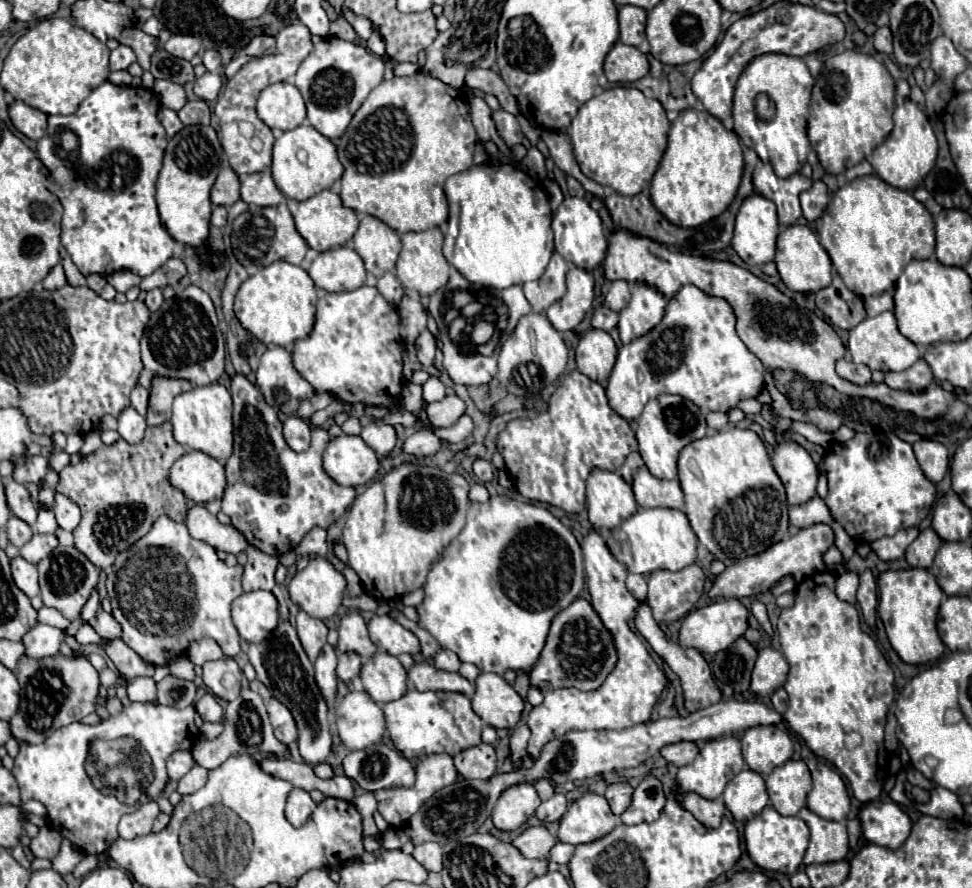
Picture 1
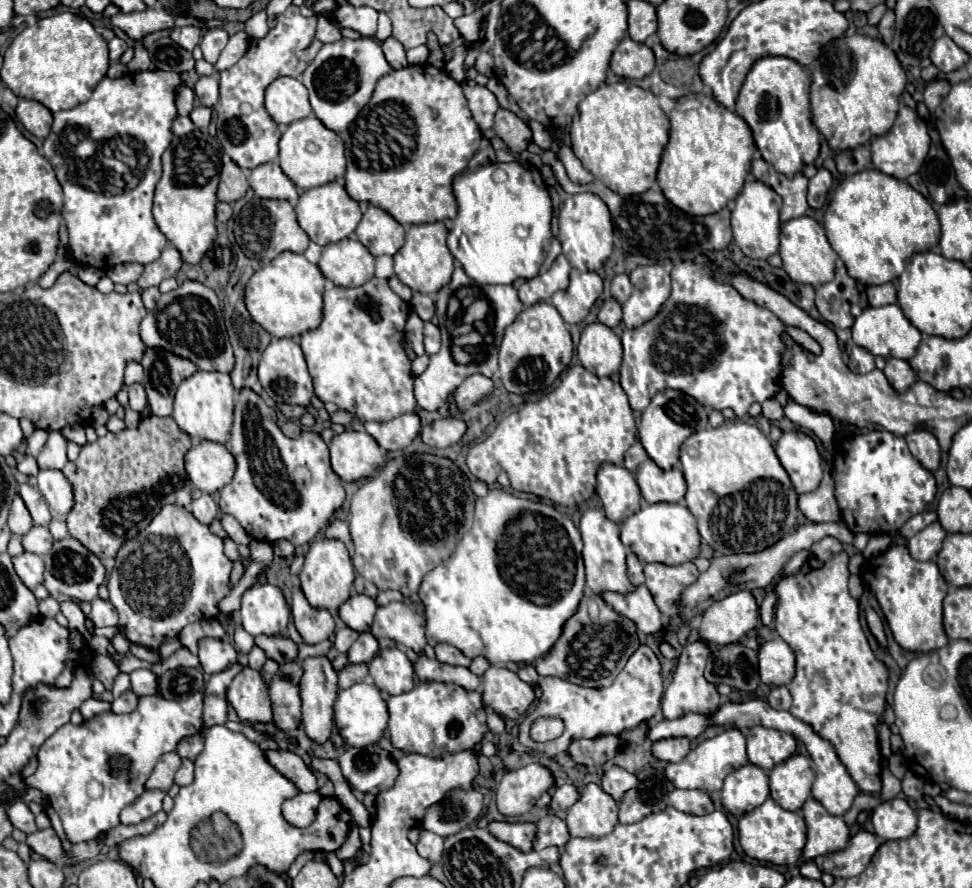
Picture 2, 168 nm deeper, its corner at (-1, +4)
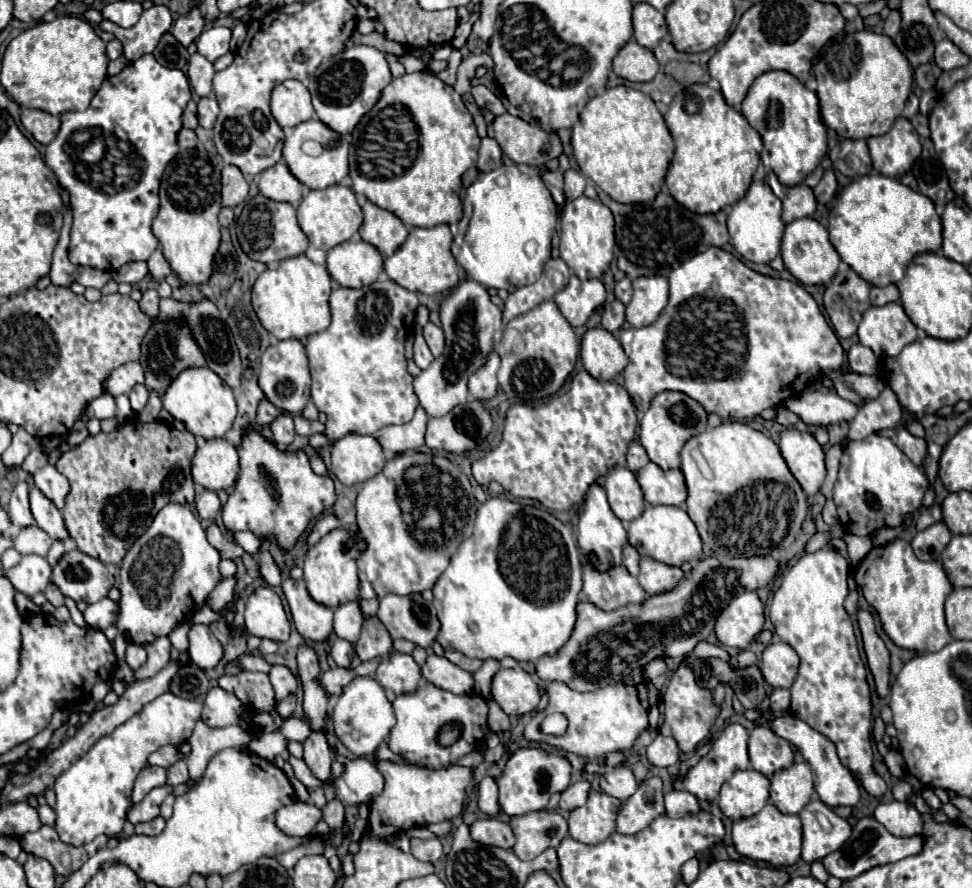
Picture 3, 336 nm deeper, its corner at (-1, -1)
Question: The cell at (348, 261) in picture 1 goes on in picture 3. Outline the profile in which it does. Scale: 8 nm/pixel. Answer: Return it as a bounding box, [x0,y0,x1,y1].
[328,241,384,287]

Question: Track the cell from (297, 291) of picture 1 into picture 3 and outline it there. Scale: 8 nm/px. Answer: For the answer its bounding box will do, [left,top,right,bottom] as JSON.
[252,255,332,339]

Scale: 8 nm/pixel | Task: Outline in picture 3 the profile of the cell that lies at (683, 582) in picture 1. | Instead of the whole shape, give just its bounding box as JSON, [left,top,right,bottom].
[638,557,684,595]

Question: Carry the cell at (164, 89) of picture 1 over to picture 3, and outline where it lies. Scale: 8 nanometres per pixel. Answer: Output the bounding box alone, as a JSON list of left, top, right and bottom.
[184,101,198,129]

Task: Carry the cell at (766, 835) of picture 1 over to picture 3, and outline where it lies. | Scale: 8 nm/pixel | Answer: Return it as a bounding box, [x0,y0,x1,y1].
[732,803,802,867]

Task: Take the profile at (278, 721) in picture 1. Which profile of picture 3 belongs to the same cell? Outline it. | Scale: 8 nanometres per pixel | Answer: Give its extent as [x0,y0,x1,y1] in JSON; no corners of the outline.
[270,665,298,699]

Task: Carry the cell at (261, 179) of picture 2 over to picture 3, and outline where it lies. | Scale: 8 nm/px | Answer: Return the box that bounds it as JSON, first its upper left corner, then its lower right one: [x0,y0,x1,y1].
[258,161,304,207]

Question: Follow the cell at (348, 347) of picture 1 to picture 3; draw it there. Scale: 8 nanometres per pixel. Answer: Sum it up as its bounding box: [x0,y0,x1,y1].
[306,279,418,443]

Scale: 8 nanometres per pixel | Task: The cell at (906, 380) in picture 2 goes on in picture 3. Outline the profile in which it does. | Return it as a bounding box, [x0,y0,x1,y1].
[848,387,902,441]

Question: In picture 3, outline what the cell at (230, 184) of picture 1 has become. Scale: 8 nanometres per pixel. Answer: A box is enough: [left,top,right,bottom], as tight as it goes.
[222,165,248,207]

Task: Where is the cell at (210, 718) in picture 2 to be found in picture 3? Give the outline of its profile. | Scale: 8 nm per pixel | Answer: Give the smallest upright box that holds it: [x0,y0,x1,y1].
[202,687,248,727]

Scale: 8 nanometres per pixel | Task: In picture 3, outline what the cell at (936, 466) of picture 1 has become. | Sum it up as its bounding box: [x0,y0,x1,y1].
[896,425,926,465]

